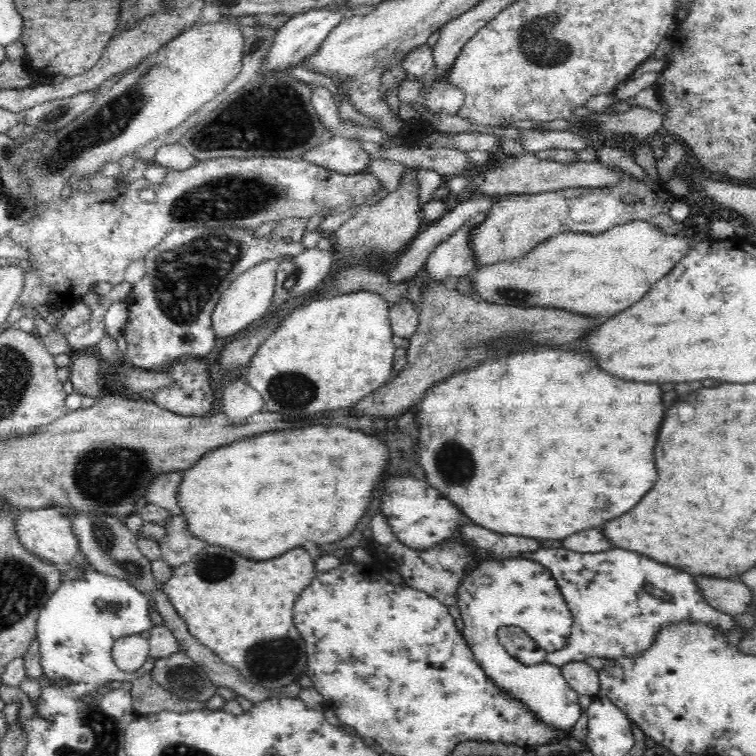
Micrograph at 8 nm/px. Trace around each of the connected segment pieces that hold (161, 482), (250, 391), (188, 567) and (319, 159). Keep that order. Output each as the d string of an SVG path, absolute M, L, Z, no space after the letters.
M184 471L158 474L156 478L152 478L152 484L148 486L148 492L144 494L145 500L148 504L166 508L172 515L182 514L182 508L178 503L178 486L182 478L184 478Z
M245 378L232 379L223 392L222 410L231 424L240 426L246 418L265 410L264 399Z
M208 546L204 552L195 554L190 562L173 569L172 578L164 583L163 591L186 621L189 633L194 638L214 652L222 662L239 670L250 682L277 690L297 682L306 672L306 642L302 642L302 636L294 626L292 608L296 598L314 578L314 560L304 548L288 550L286 554L266 562L254 562L234 554L232 550Z
M335 134L328 141L310 149L302 159L340 174L356 174L370 166L370 155L360 145L360 139Z

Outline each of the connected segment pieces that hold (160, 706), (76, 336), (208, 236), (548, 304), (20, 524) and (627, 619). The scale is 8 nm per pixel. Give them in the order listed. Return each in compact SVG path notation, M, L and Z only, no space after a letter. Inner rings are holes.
M150 673L133 680L129 687L133 708L137 713L156 714L156 712L168 710L182 714L204 709L202 702L196 700L183 701L180 697L162 688L152 680Z
M89 295L84 298L86 306L91 310L91 317L80 326L72 328L66 338L69 346L69 353L76 354L84 349L96 349L97 344L106 334L104 316L111 302L98 295Z
M183 227L172 230L145 257L146 273L133 285L133 290L125 300L128 304L128 322L122 332L127 343L124 361L138 369L161 370L185 359L196 359L212 355L216 346L215 330L211 321L212 311L220 296L226 293L230 283L240 274L266 260L281 262L304 253L306 248L291 238L268 235L254 238L254 231L232 229L230 227Z
M632 221L616 226L600 235L566 232L546 240L518 263L498 262L484 265L474 271L472 280L476 298L497 305L519 306L530 308L561 308L583 317L608 318L630 308L634 302L644 298L644 294L690 252L692 240L682 236L664 234L648 221Z
M54 504L39 510L18 510L14 518L14 529L18 535L18 541L26 550L34 555L54 563L56 567L63 569L69 566L70 560L80 552L78 537L72 530L72 521L66 515L66 510L56 507Z
M618 547L598 554L582 554L566 548L540 548L522 558L540 562L552 572L573 616L568 642L557 651L539 648L537 642L520 627L512 625L498 629L500 644L510 656L526 666L548 663L561 667L567 662L584 661L590 656L627 659L648 650L658 638L660 628L672 622L701 622L724 634L736 628L734 615L713 609L702 598L702 592L698 592L694 584L694 576L654 562L642 554ZM646 582L666 592L668 600L646 594L642 587Z

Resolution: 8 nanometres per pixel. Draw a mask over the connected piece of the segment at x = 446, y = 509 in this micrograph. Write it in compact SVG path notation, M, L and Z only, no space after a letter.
M396 476L384 482L382 492L382 514L388 516L388 522L402 545L414 549L425 549L459 537L459 526L466 519L463 512L454 503L436 490L427 477Z

